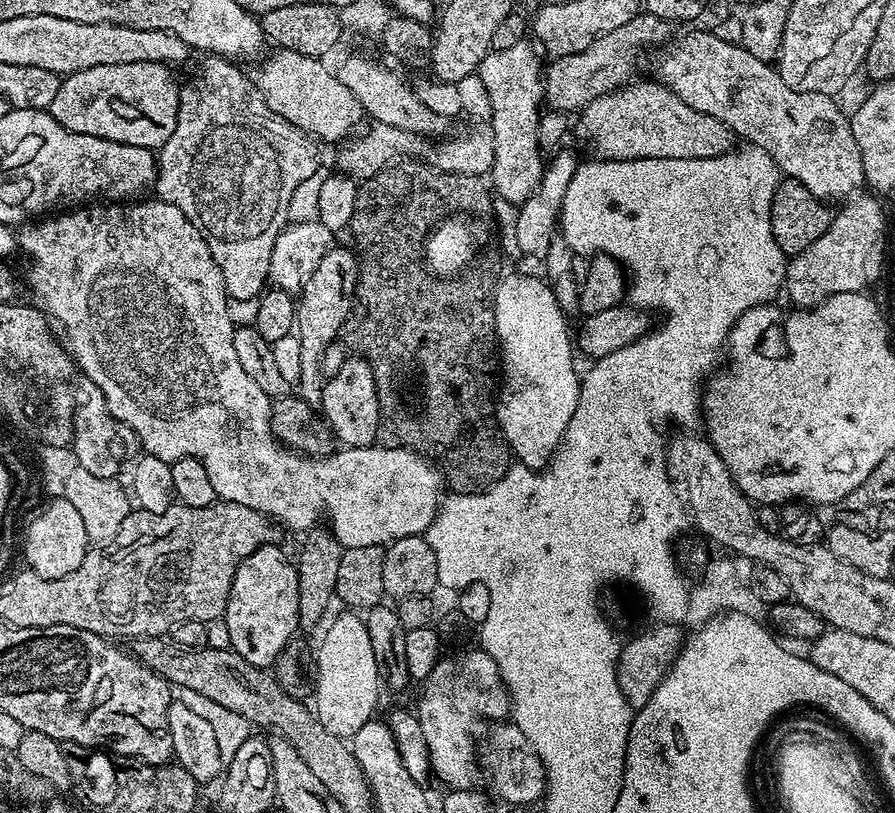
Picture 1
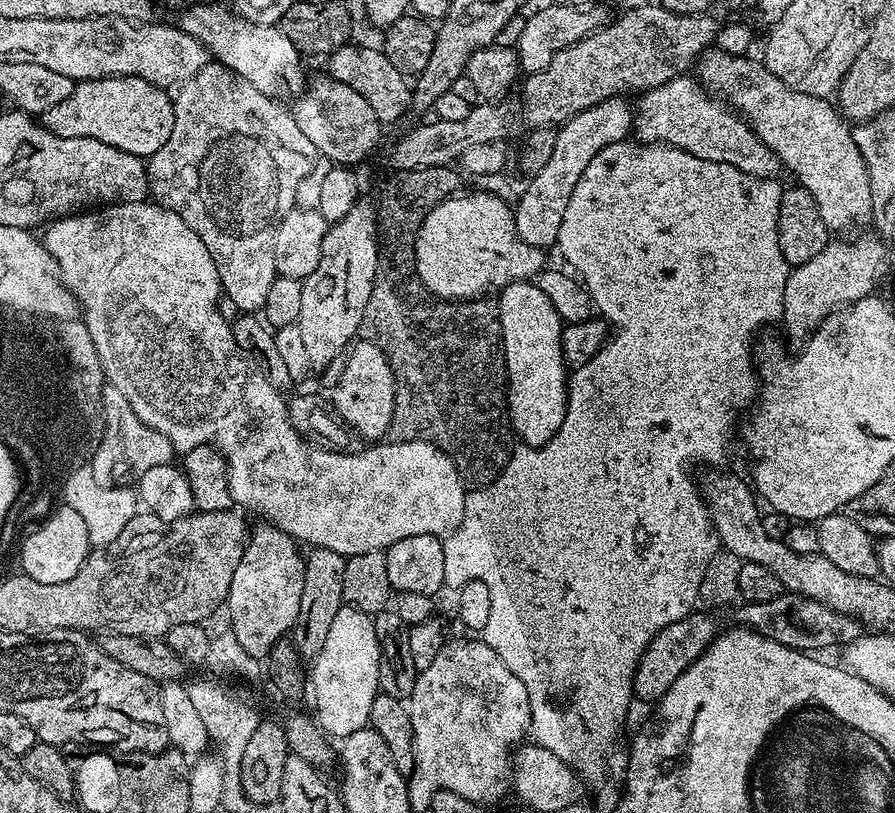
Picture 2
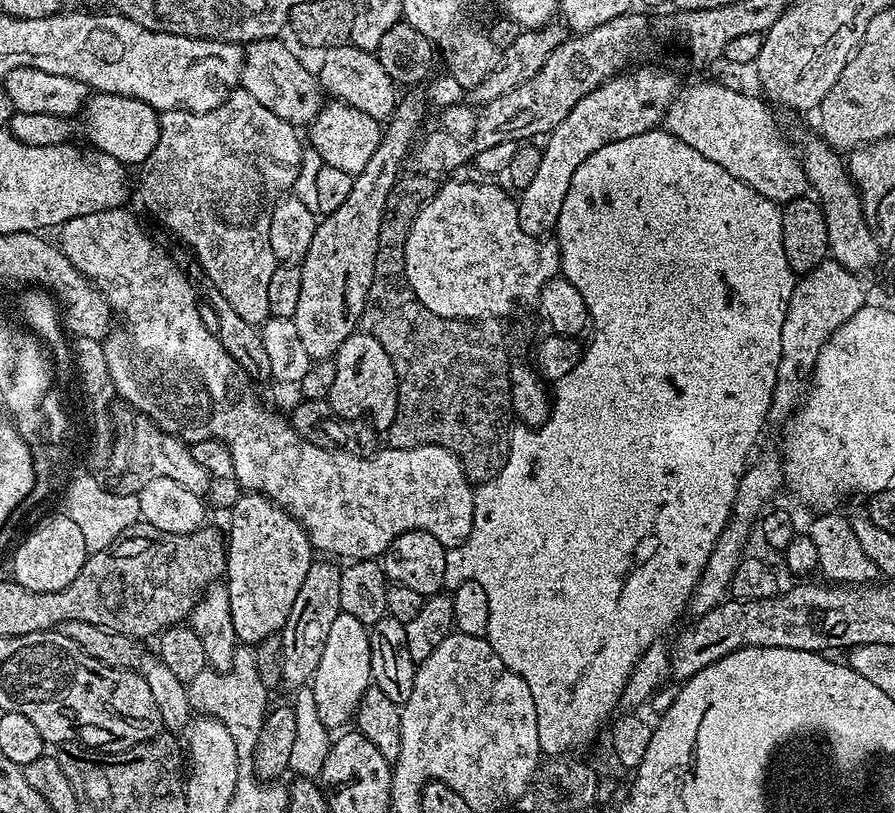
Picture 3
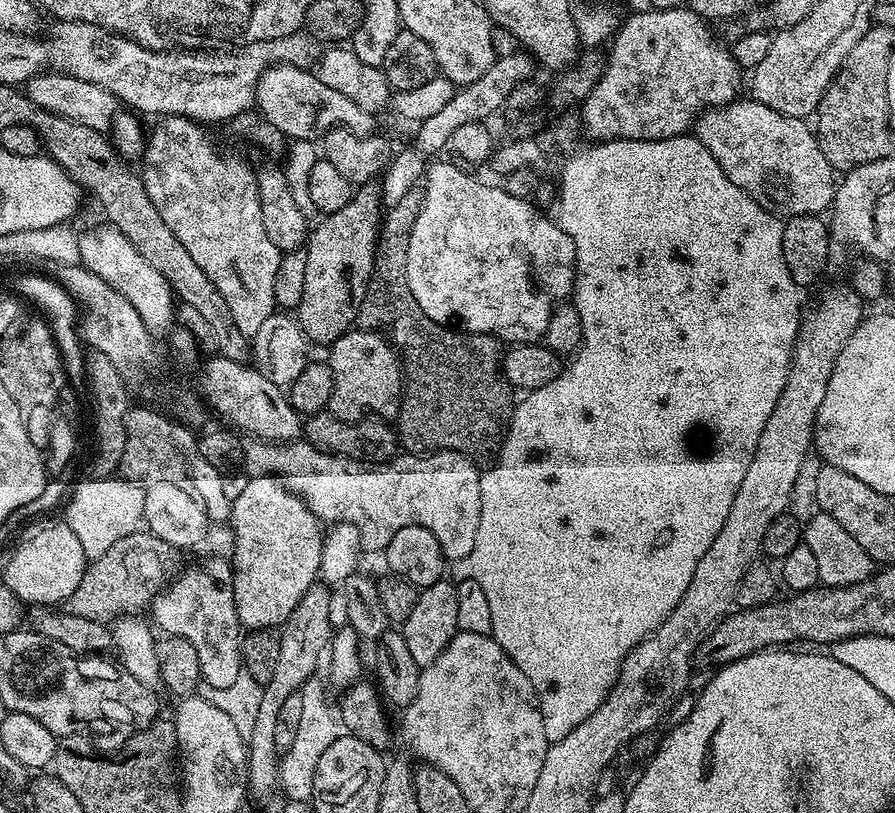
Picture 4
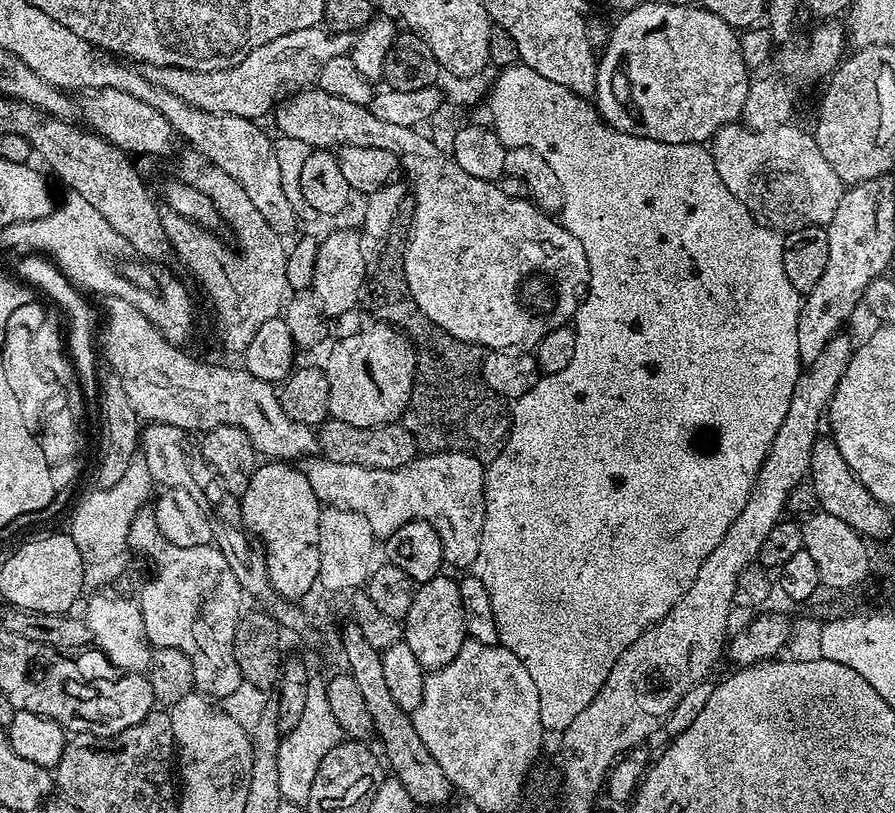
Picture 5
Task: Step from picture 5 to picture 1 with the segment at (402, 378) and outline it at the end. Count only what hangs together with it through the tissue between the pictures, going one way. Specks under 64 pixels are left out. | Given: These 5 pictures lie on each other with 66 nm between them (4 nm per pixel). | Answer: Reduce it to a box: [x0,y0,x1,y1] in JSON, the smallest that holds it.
[318,354,380,448]

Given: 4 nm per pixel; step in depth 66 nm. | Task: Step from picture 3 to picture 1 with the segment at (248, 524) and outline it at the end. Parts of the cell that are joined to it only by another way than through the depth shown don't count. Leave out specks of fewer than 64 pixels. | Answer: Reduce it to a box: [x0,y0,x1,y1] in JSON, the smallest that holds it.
[222,544,300,669]

